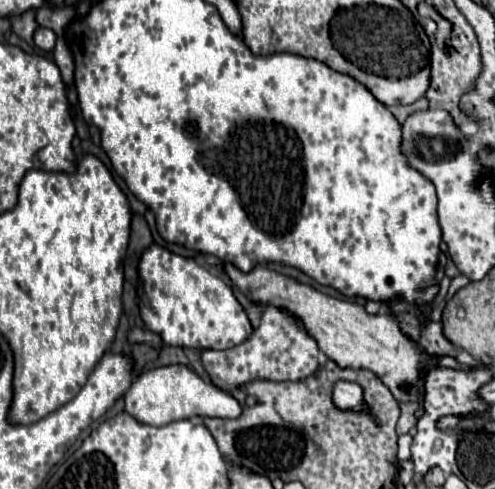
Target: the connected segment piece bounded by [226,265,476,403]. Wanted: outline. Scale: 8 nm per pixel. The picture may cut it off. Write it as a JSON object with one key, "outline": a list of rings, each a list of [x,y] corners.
{"outline":[[[226,265],[226,273],[246,297],[252,301],[272,303],[282,311],[288,311],[294,317],[300,317],[306,331],[316,339],[322,353],[326,353],[332,361],[342,367],[352,369],[368,369],[372,371],[396,397],[400,403],[424,401],[424,381],[430,369],[434,367],[450,367],[450,369],[472,369],[476,365],[460,363],[450,355],[430,355],[422,347],[418,347],[410,337],[406,337],[392,313],[368,315],[362,305],[328,297],[316,291],[310,285],[298,283],[286,275],[270,271],[266,265],[256,265],[250,273],[240,271],[234,265]]]}

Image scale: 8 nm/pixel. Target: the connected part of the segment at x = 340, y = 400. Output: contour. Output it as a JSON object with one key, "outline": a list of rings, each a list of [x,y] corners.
{"outline":[[[340,381],[334,387],[334,403],[340,409],[364,409],[360,387],[356,383],[348,383],[348,381]]]}

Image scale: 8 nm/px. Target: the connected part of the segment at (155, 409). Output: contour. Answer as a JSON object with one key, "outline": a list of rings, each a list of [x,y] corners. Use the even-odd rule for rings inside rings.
{"outline":[[[164,365],[154,367],[142,373],[130,385],[126,393],[126,411],[146,425],[168,425],[178,419],[192,417],[220,417],[220,419],[236,419],[242,415],[242,407],[236,397],[218,389],[212,383],[206,383],[200,375],[196,375],[186,365]]]}

